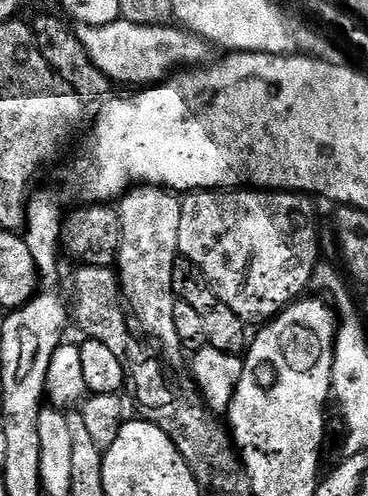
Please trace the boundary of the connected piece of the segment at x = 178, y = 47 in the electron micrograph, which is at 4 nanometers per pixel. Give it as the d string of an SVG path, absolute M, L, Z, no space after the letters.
M121 18L106 26L90 26L89 24L79 25L79 27L75 29L75 34L86 50L86 54L90 54L90 62L94 66L98 66L98 70L102 70L102 74L106 74L106 78L112 81L113 85L116 86L120 86L120 84L151 86L155 83L161 83L175 70L205 63L208 58L206 57L208 51L210 51L207 41L172 24L162 27L138 26L137 24L131 24L130 21Z

